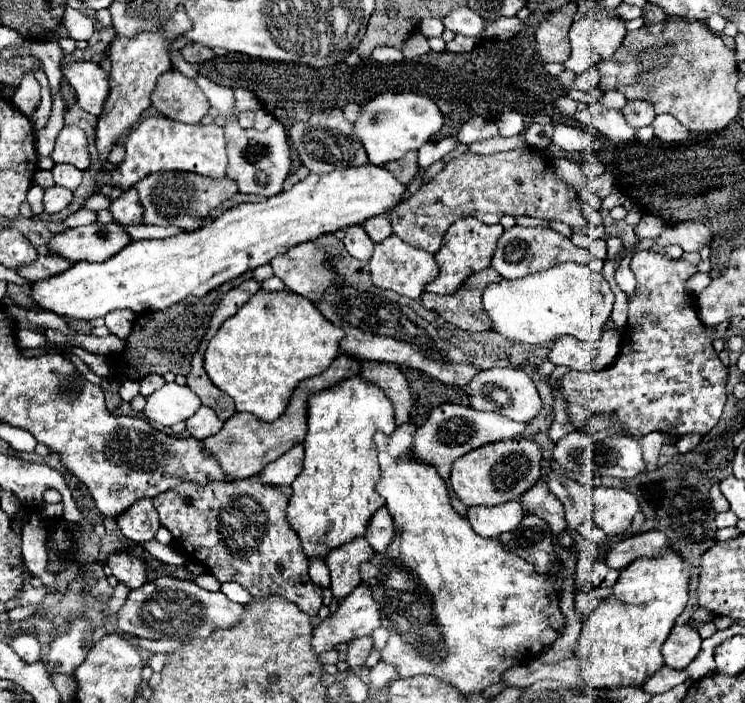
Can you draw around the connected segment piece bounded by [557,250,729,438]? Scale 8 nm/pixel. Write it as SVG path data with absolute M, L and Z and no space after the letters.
M653 250L635 252L631 270L637 276L635 296L629 300L627 334L623 330L621 350L613 366L601 372L571 370L557 382L557 392L567 400L567 416L575 430L585 428L593 414L615 418L631 438L643 438L649 432L663 432L673 438L685 434L707 434L721 418L727 400L729 368L723 366L713 348L713 326L705 326L695 312L695 298L685 288L687 278L697 274L697 266L687 260L665 258Z

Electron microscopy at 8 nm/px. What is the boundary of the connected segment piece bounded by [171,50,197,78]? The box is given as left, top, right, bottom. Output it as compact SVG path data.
M177 50L171 52L171 64L173 64L173 68L177 68L179 72L183 72L183 74L189 76L189 78L193 78L193 76L197 74L197 70L195 70L195 68L193 68Z

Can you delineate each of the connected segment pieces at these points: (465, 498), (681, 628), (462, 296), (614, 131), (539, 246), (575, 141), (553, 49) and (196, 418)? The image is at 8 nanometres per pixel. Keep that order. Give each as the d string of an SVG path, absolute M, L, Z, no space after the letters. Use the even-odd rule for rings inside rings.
M529 438L503 440L467 452L457 462L449 476L455 496L465 506L493 506L509 500L519 500L523 492L537 484L541 478L541 448Z
M675 624L663 644L661 654L667 666L675 670L685 670L699 654L699 650L701 650L701 636L697 634L697 630L685 624Z
M485 268L469 276L453 296L423 292L421 300L425 308L435 310L453 326L469 332L483 332L491 328L491 322L483 310L481 292L489 282L497 282L497 278L501 276L493 268Z
M601 104L587 106L583 112L577 114L577 120L581 120L583 124L595 126L611 142L627 142L635 136L635 130L627 126L619 110L609 110Z
M513 226L505 230L499 238L495 256L493 256L493 268L503 278L521 278L525 274L531 274L531 270L545 270L553 264L561 262L577 262L577 264L589 264L591 252L577 248L569 238L555 232L553 228L525 228L525 226Z
M557 124L551 136L551 142L565 152L585 152L591 146L593 136L585 132L583 128L569 126L569 124Z
M569 2L539 24L535 32L537 52L544 63L561 63L568 60L571 52L568 32L577 12L577 4Z
M201 406L189 420L185 420L185 424L187 432L197 440L205 440L207 436L217 434L223 426L223 422L215 416L215 412L209 406Z

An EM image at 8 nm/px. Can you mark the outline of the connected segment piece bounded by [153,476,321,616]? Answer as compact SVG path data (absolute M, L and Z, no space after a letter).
M257 476L235 480L235 482L207 482L205 486L193 480L179 482L175 488L153 498L153 504L159 512L161 526L165 526L175 540L183 546L187 558L199 562L209 574L219 582L237 582L251 596L269 596L277 594L297 604L309 616L317 616L321 608L321 588L315 586L307 574L307 558L301 550L297 532L287 522L287 502L291 496L291 486L271 486L259 482Z

